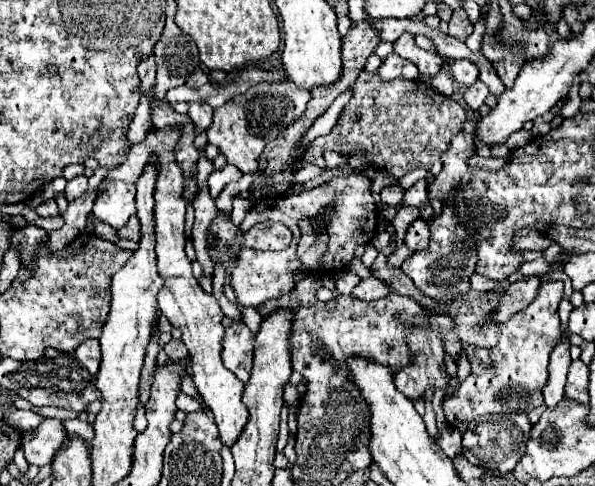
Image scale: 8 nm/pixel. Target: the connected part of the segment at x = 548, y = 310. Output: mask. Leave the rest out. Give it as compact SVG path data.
M562 281L542 285L538 297L522 309L522 313L516 313L510 321L500 325L500 339L492 349L468 345L466 353L472 373L460 383L458 391L442 403L442 411L450 427L462 433L474 417L488 413L530 413L544 403L542 389L548 383L548 359L560 339L558 303L562 297Z

